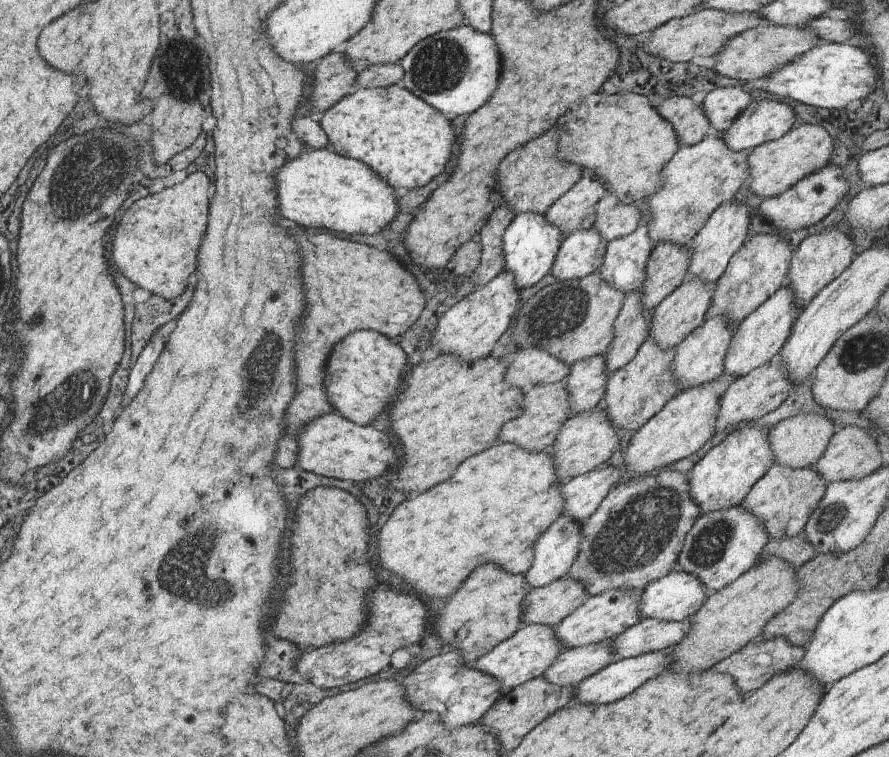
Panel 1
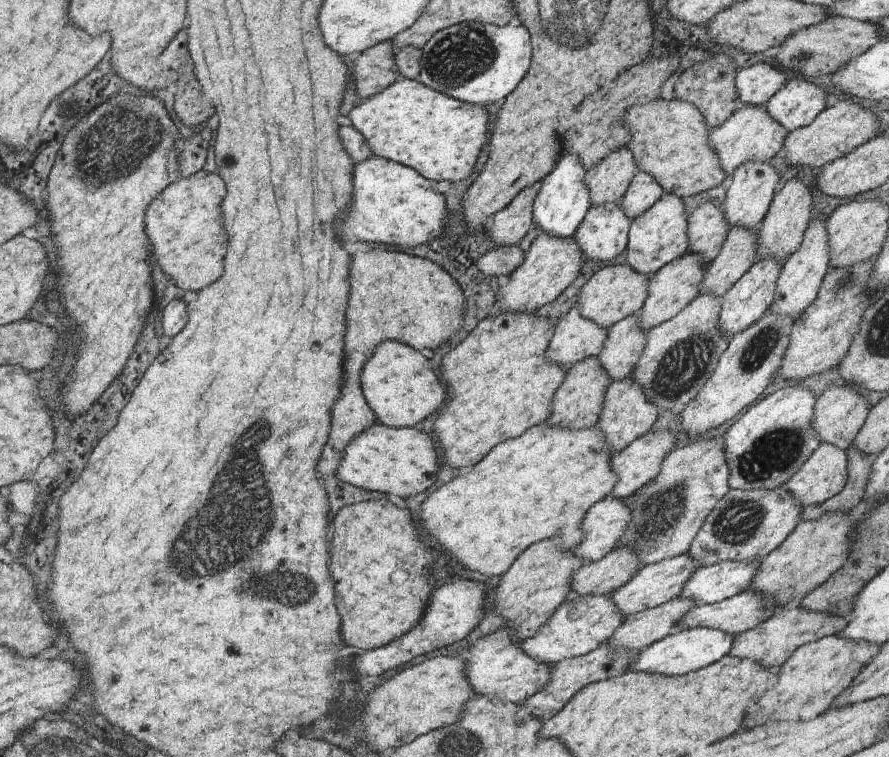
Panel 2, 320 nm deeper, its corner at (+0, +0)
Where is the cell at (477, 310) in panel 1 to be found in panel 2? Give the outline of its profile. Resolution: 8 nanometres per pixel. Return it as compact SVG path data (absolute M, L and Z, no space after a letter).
M542 231L526 252L524 262L510 274L508 285L499 288L498 302L502 302L502 308L510 312L532 313L554 302L580 276L585 262L586 258L572 236L555 237Z

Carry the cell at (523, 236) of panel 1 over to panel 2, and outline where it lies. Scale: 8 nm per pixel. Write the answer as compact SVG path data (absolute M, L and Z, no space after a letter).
M564 153L552 172L541 181L541 187L533 202L534 226L555 237L568 238L580 226L591 207L589 190L585 183L585 166L574 153Z

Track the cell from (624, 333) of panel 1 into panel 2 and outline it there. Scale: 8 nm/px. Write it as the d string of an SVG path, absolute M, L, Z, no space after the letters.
M686 252L680 258L669 262L665 267L662 267L659 271L656 271L650 276L648 298L644 301L643 307L639 312L639 323L645 332L664 321L670 320L679 312L682 312L682 310L684 310L684 308L686 308L699 295L701 292L701 281L707 271L706 268L708 268L708 264L704 264L700 255Z

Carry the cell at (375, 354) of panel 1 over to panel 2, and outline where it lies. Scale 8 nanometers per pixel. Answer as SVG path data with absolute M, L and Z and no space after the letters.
M401 342L380 343L362 372L364 396L378 420L389 427L413 427L434 414L446 400L446 386L434 374L428 358Z

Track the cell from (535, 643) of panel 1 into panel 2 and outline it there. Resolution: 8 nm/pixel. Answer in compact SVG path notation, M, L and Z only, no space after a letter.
M612 594L573 595L564 601L543 627L522 642L523 651L533 659L549 664L579 657L606 644L625 618L613 603Z

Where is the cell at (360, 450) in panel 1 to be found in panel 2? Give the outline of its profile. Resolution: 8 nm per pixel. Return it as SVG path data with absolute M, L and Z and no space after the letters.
M378 422L352 439L335 475L358 488L403 501L436 484L438 454L434 440L426 436L426 432L420 432L415 427L389 427Z

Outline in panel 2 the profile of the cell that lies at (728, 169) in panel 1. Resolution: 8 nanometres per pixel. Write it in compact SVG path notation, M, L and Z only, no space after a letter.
M741 104L726 122L711 129L709 143L711 149L719 156L727 178L731 178L733 170L743 162L769 161L774 156L781 155L788 133L786 127L769 115L765 105Z

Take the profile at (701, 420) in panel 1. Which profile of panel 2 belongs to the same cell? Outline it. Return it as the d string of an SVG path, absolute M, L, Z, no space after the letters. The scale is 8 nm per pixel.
M767 310L751 327L736 333L719 360L712 378L680 413L680 424L688 434L704 434L740 414L750 406L775 378L788 348L795 319Z

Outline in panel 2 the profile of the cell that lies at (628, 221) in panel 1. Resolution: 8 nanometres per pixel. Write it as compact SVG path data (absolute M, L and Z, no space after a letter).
M638 170L625 195L620 199L620 204L626 214L634 220L646 212L664 193L665 190L652 175Z

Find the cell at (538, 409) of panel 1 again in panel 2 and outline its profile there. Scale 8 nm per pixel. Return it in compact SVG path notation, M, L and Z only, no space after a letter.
M599 356L588 357L576 363L568 370L564 382L555 392L553 409L546 422L551 427L566 427L569 429L583 429L596 426L604 406L607 388L613 380L605 371Z

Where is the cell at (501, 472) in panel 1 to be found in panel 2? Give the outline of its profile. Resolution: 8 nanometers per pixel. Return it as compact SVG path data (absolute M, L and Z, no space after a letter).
M544 421L543 423L534 425L532 428L528 428L523 435L505 440L498 446L500 448L496 448L496 452L492 452L492 456L486 456L480 464L476 464L476 468L463 470L460 476L455 477L435 492L432 492L424 501L422 505L422 516L420 516L422 522L424 522L424 528L428 530L428 534L433 536L443 549L446 549L449 553L452 552L454 556L458 556L458 560L464 566L468 566L470 570L476 570L476 572L480 572L484 576L503 575L512 566L512 563L523 554L526 548L531 544L546 539L559 537L563 542L563 546L566 546L566 548L575 548L585 538L585 532L581 527L581 520L584 518L584 515L588 512L589 508L592 508L593 504L611 495L612 489L617 483L617 474L611 467L611 458L614 454L609 449L609 444L605 439L602 429L596 426L583 429L569 429L566 427L551 427Z

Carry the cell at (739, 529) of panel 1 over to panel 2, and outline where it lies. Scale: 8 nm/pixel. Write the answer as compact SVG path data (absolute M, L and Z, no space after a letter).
M785 487L772 490L731 488L722 497L722 500L718 501L718 504L700 527L698 534L691 542L688 554L700 559L704 566L731 560L758 562L767 557L773 550L776 550L792 534L798 523L805 520L805 510L803 504L798 499L794 499Z

